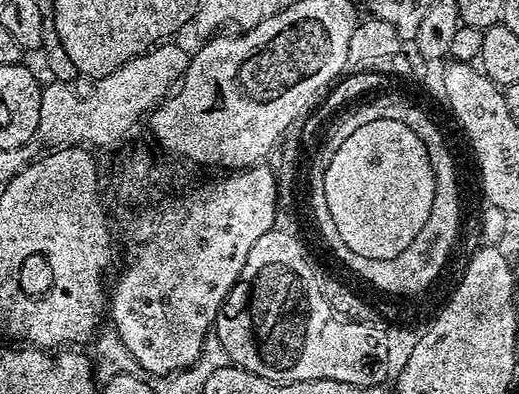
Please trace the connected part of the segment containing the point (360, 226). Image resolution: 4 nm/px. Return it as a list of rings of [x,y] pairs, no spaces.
[[[393,120],[366,122],[366,126],[354,130],[354,134],[350,134],[350,138],[338,146],[334,155],[327,157],[326,163],[328,169],[324,168],[322,172],[325,182],[324,204],[329,207],[342,242],[354,254],[372,259],[394,258],[417,237],[418,230],[426,226],[436,183],[426,146],[422,146],[418,134],[414,134],[410,126]]]

